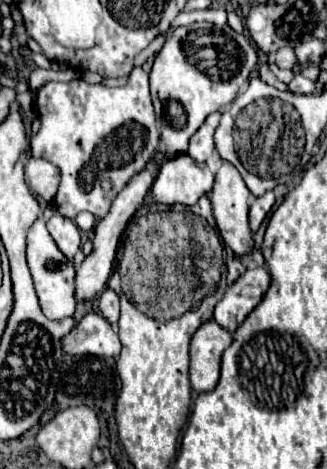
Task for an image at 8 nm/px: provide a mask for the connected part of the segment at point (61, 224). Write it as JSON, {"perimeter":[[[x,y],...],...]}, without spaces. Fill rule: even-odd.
{"perimeter":[[[53,215],[49,221],[47,221],[47,229],[53,237],[53,241],[57,243],[59,251],[69,259],[73,261],[77,249],[81,247],[81,237],[79,237],[79,229],[77,225],[63,217],[63,215]]]}

